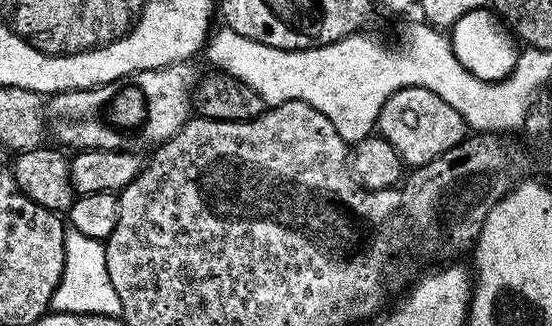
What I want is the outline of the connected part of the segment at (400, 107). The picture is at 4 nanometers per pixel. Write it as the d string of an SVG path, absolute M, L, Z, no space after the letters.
M402 88L391 95L379 111L377 132L385 138L385 142L389 142L389 146L393 146L404 165L412 169L433 162L433 158L453 150L453 146L469 135L467 123L461 114L457 114L457 110L453 110L445 98L424 88Z

